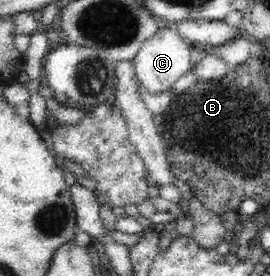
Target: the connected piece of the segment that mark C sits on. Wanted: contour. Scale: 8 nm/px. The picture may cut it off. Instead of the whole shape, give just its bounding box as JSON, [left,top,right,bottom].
[133,24,194,94]

